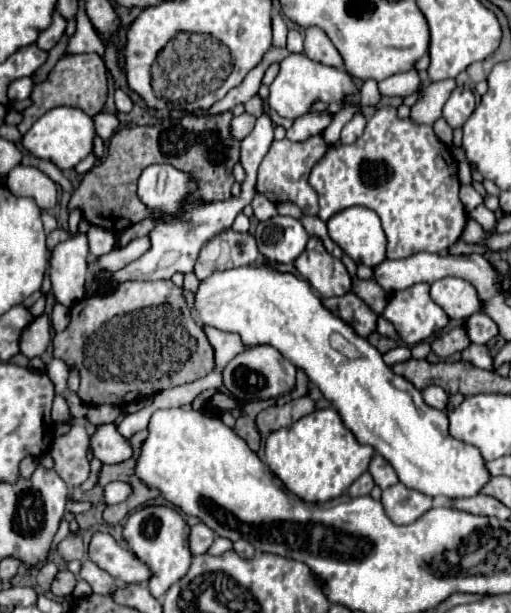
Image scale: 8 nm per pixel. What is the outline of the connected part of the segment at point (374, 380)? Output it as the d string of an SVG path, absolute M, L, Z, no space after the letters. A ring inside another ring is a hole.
M257 264L257 266L239 266L229 270L217 270L207 280L201 280L199 290L195 292L195 314L203 326L213 326L223 332L235 332L241 336L245 346L261 346L269 344L277 348L295 368L301 368L309 382L317 384L323 396L335 406L343 424L355 434L361 444L373 446L397 472L399 480L407 488L415 488L427 496L447 496L447 498L469 498L479 494L481 486L491 478L485 460L479 450L471 444L463 444L449 434L449 420L443 410L431 408L423 402L421 392L407 382L403 376L397 376L365 338L355 336L355 330L339 320L333 312L323 308L323 300L315 294L311 284L297 274L279 272L273 264ZM331 332L339 332L345 340L349 340L357 350L359 358L347 358L329 344Z

